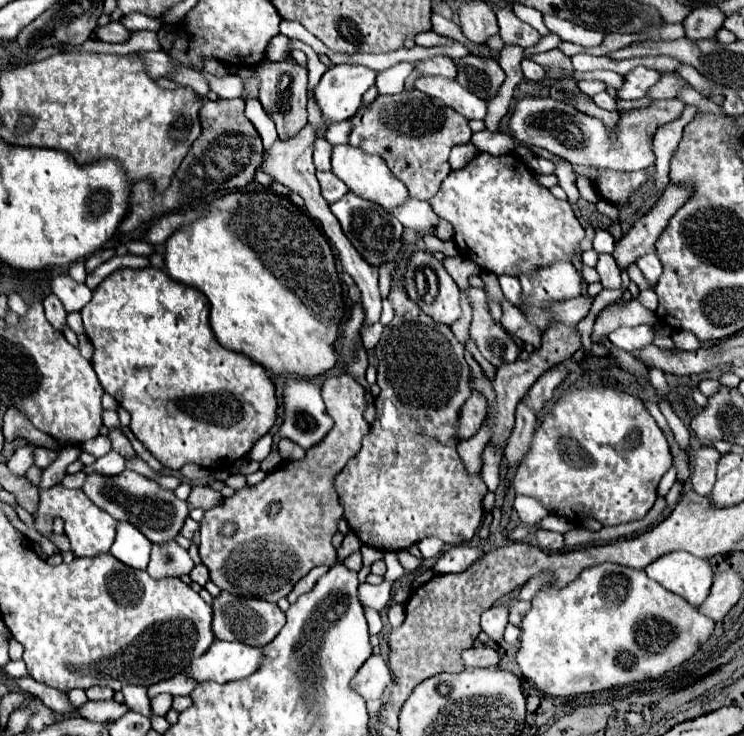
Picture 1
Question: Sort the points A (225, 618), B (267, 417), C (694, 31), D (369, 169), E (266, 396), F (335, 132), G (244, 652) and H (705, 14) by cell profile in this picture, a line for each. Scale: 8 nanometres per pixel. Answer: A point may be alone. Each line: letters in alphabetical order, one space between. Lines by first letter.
A
B E
C H
D
F
G

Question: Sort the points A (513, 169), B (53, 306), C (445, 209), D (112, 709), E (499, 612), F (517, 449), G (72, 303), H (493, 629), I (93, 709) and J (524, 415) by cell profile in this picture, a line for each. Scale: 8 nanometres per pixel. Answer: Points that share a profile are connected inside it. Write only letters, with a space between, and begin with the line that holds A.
A C
B
D I
E H
F J
G

